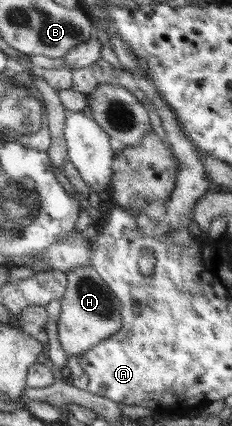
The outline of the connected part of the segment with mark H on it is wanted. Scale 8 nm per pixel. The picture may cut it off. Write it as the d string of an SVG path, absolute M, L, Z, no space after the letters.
M80 266L67 274L67 287L61 299L61 313L55 321L58 342L67 356L79 356L110 338L122 328L121 302L92 266Z

